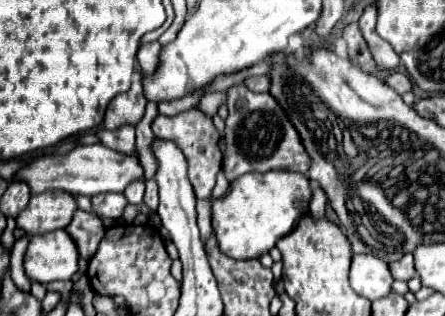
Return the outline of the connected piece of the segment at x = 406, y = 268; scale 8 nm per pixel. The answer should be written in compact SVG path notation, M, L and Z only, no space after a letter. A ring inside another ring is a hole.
M403 255L399 261L389 263L391 275L397 281L409 281L415 275L415 263L413 263L413 255Z

